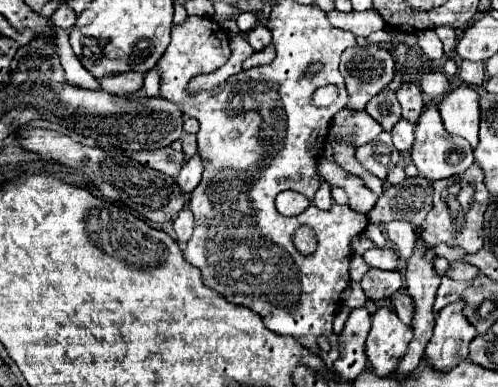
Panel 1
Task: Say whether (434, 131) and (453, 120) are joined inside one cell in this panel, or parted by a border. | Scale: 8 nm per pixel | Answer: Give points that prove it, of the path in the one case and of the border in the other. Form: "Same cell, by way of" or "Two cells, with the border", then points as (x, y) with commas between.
Two cells, with the border (437, 103), (445, 129), (450, 134), (467, 139), (467, 141), (469, 141), (469, 143), (471, 144), (471, 147), (474, 148)

